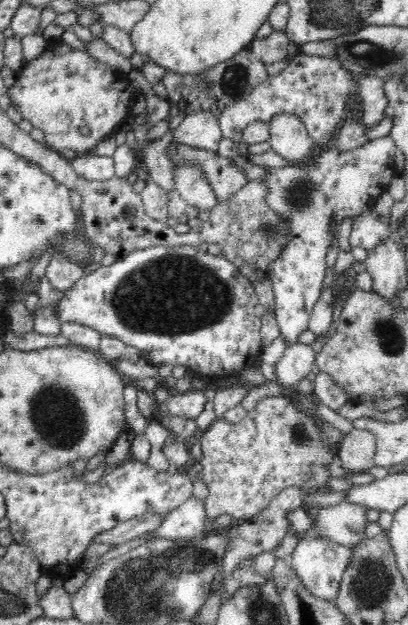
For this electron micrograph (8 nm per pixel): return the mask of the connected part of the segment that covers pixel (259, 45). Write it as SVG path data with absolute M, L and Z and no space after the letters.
M275 31L265 39L255 38L248 49L266 65L289 59L292 55L293 44L284 31Z

